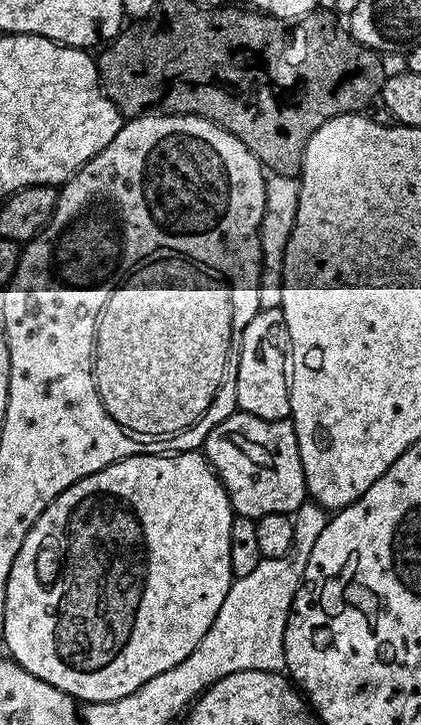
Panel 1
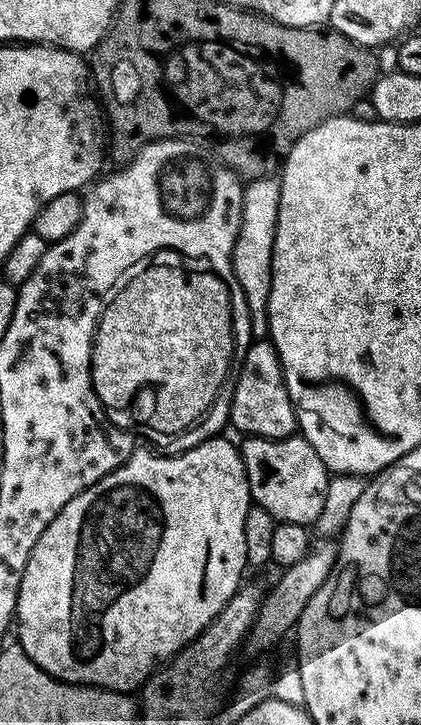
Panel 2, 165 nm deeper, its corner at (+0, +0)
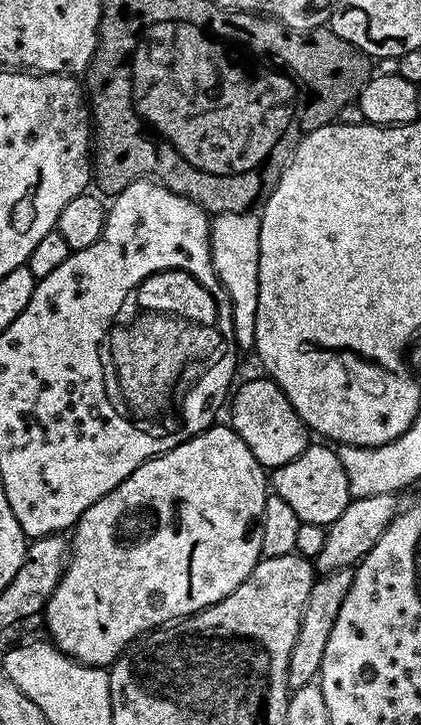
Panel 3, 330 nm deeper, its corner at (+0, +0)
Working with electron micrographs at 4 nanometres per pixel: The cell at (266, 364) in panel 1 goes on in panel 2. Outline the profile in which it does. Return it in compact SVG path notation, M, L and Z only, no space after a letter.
M271 339L249 343L247 354L239 361L236 389L232 392L230 424L244 432L245 437L261 436L267 440L281 440L297 431L296 407L284 385L280 356Z

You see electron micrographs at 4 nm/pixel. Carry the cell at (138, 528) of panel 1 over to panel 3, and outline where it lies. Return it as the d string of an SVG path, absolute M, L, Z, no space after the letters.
M213 426L202 434L182 442L176 448L171 448L169 452L163 452L161 456L153 456L152 459L138 466L130 478L126 478L110 494L98 498L86 514L77 522L74 531L70 536L70 555L67 557L67 564L61 574L57 588L53 590L48 604L42 611L42 619L48 627L47 635L51 643L56 645L56 649L65 652L74 660L79 660L81 664L91 664L93 666L111 666L116 663L116 659L124 653L129 644L140 639L141 636L149 633L154 628L159 628L172 621L181 619L185 616L193 616L195 612L200 612L204 608L209 608L211 604L217 604L226 594L238 590L242 582L254 570L254 566L262 559L262 526L260 519L264 517L264 507L266 498L270 494L269 473L250 454L250 446L238 438L236 431L231 426Z

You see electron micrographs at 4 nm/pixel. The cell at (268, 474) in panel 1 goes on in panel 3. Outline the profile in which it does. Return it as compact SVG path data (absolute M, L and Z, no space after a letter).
M324 442L309 443L307 450L298 454L294 462L286 462L286 466L275 469L270 476L270 488L275 495L285 499L293 507L294 514L298 514L302 524L333 524L338 514L342 514L342 510L346 510L348 503L354 499L336 448Z

